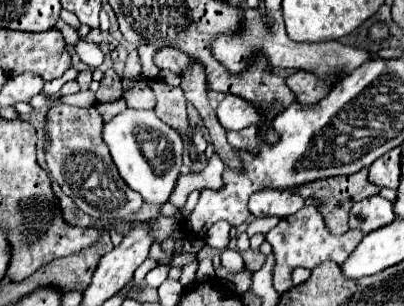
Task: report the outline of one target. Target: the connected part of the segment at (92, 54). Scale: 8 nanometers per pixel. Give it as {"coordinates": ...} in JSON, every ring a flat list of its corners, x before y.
{"coordinates":[[78,41,78,43,74,45,74,49,76,49,80,60,91,68,99,67,104,61,102,51,100,51,94,43,90,43,90,41]]}

